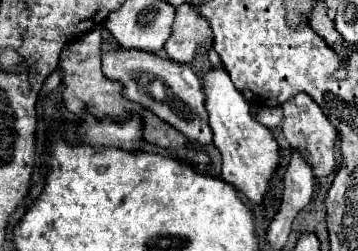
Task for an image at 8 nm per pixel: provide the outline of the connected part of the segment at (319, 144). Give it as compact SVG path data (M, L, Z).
M296 94L294 98L286 100L282 104L282 110L284 110L282 132L288 144L304 152L304 156L312 162L316 176L328 176L334 170L334 144L338 140L334 126L328 122L324 112L318 108L318 104L308 94Z

